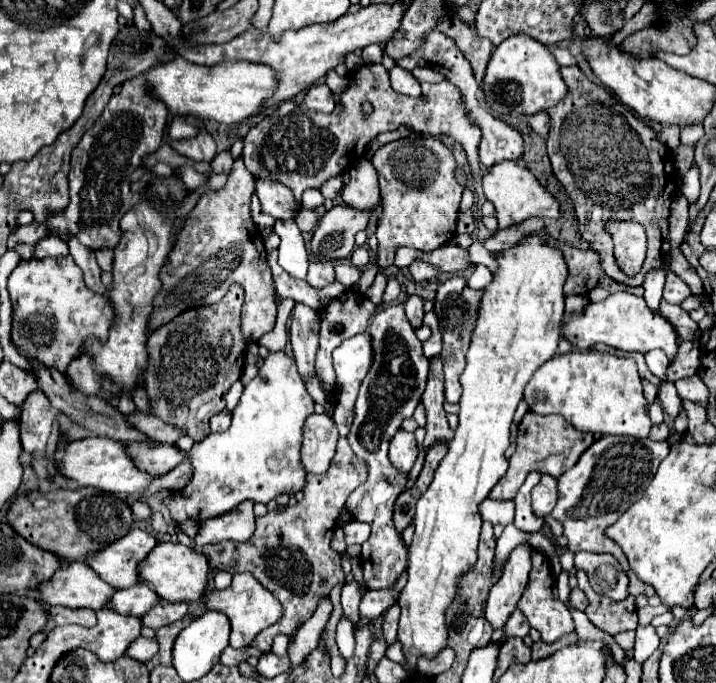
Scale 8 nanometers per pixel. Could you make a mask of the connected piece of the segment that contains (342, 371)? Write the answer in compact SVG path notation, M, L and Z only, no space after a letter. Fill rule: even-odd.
M368 332L356 334L334 350L334 370L338 376L336 392L338 401L335 405L333 420L338 426L338 434L346 436L354 418L354 402L358 388L366 378L372 362L372 336Z

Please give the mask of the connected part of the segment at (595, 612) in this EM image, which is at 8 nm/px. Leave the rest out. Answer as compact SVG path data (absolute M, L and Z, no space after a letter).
M576 574L578 588L588 598L588 608L584 610L588 620L608 634L620 634L624 630L636 630L638 616L634 606L634 596L628 596L624 602L612 602L612 598L604 598L588 586L586 574Z

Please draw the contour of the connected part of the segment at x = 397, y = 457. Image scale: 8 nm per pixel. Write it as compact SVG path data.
M398 430L396 436L390 442L390 462L396 466L400 472L408 474L418 458L418 444L412 432Z

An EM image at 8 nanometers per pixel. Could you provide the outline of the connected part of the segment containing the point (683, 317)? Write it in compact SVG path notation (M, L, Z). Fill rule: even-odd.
M664 300L660 302L660 312L662 312L662 316L674 326L678 338L682 338L682 340L692 340L694 332L698 330L698 324L690 320L688 312L684 312L684 310L680 310L680 306L674 306L674 304L664 302Z

